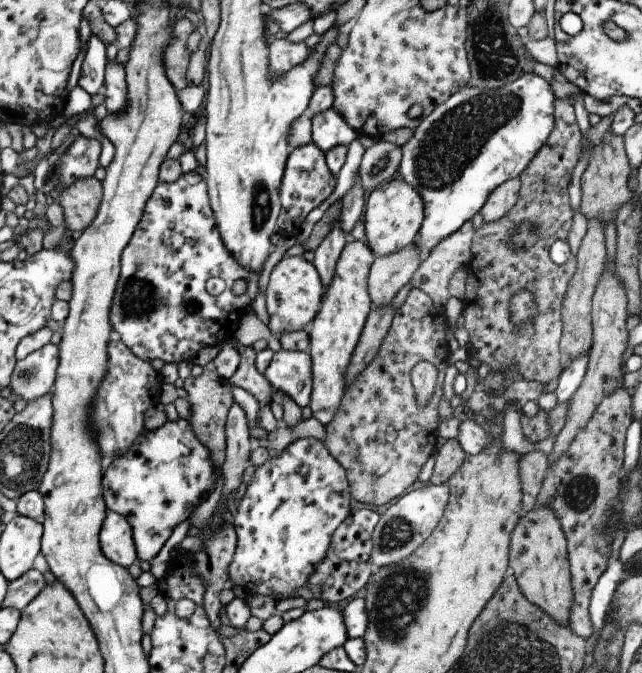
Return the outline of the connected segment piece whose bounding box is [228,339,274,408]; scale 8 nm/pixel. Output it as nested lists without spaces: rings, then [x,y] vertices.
[[[234,339],[232,341],[233,346],[237,348],[237,354],[239,354],[239,364],[237,370],[228,378],[229,384],[246,390],[255,398],[255,402],[260,408],[268,406],[271,390],[274,390],[274,388],[271,388],[263,375],[255,370],[256,354],[253,352],[253,348],[251,346],[241,346]]]

